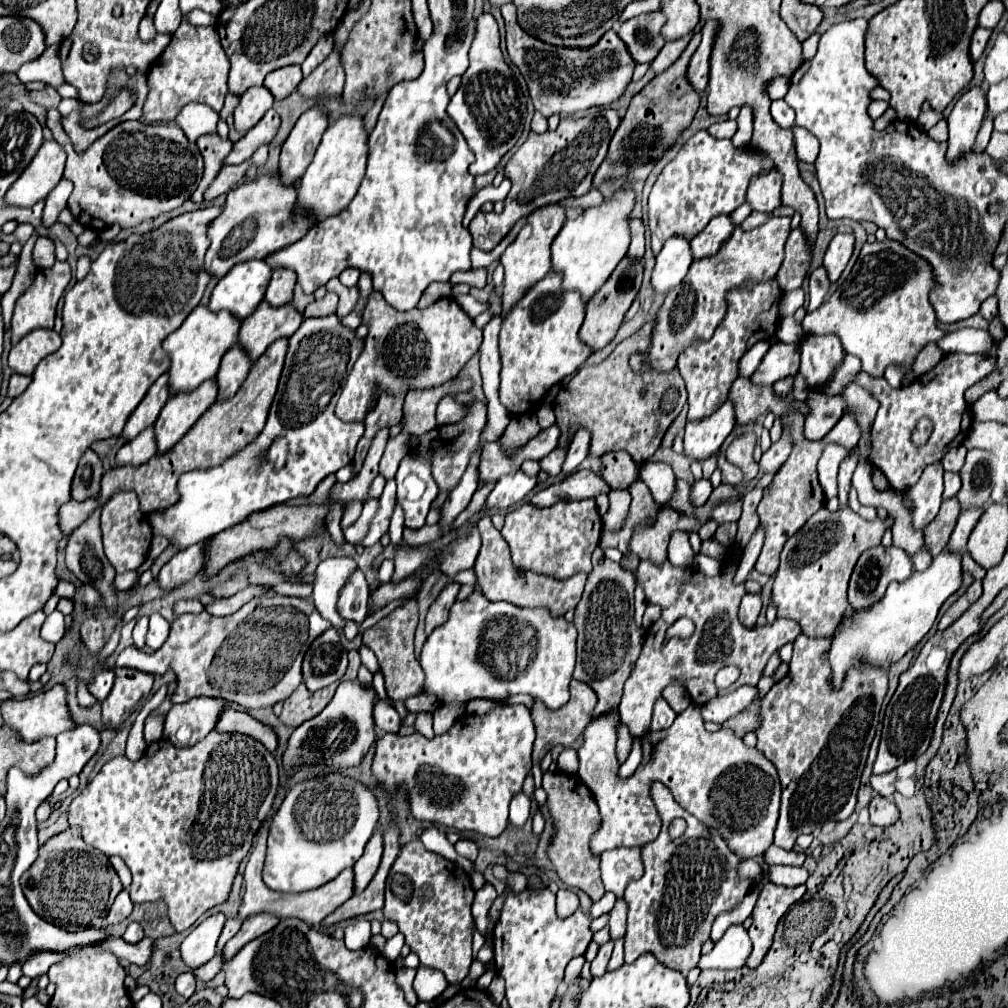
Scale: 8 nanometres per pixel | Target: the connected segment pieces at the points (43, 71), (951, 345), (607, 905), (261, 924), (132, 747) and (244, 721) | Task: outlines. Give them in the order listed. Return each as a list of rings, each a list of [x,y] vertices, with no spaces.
[[[48,46],[46,52],[40,58],[22,66],[16,76],[20,80],[24,80],[24,84],[32,82],[32,80],[46,82],[54,88],[64,84],[64,76],[62,76],[62,70],[60,70],[60,58],[58,58],[58,46]]]
[[[964,328],[964,330],[958,330],[958,332],[946,334],[936,344],[944,354],[964,352],[964,354],[990,354],[990,356],[996,356],[996,352],[998,352],[996,340],[990,336],[990,332],[974,330],[974,328]]]
[[[606,892],[598,902],[594,902],[594,904],[590,906],[590,910],[588,910],[586,914],[588,914],[590,918],[598,918],[598,916],[602,916],[602,914],[612,912],[614,904],[616,904],[616,896],[614,896],[614,893]]]
[[[260,912],[260,914],[252,914],[242,922],[240,932],[224,946],[224,960],[228,962],[244,944],[248,944],[250,940],[266,934],[272,930],[272,926],[276,926],[280,922],[280,918],[276,918],[274,914],[268,912]]]
[[[162,686],[162,688],[150,698],[150,702],[146,702],[144,708],[138,713],[126,743],[125,756],[128,759],[132,761],[139,760],[144,755],[144,752],[146,752],[145,748],[148,746],[143,735],[145,719],[164,698],[166,698],[166,686]]]
[[[226,708],[224,710],[224,714],[220,716],[220,722],[216,724],[216,730],[248,734],[248,736],[256,738],[258,742],[262,742],[272,754],[278,748],[278,736],[276,736],[276,732],[270,726],[266,726],[266,724],[254,720],[250,714],[238,712],[234,708]]]

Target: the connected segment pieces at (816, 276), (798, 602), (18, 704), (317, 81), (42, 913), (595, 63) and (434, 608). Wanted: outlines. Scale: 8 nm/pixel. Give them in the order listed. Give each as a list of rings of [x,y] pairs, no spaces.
[[[824,266],[816,268],[814,272],[809,273],[809,304],[807,313],[810,313],[818,308],[824,301],[824,298],[830,288],[828,276],[824,272]]]
[[[818,510],[808,518],[806,526],[788,538],[776,582],[772,590],[772,602],[776,604],[778,618],[796,620],[802,632],[810,638],[824,638],[836,632],[848,610],[848,580],[860,554],[868,548],[880,546],[884,532],[892,528],[892,518],[864,520],[852,510]]]
[[[54,686],[26,700],[8,700],[2,704],[2,716],[4,724],[18,730],[26,742],[40,740],[42,736],[58,736],[74,728],[62,686]]]
[[[334,48],[330,56],[308,78],[304,78],[298,84],[298,92],[306,98],[342,94],[342,88],[344,88],[344,68],[338,48]]]
[[[76,826],[52,836],[44,846],[40,846],[40,854],[28,872],[22,874],[20,886],[28,904],[42,920],[68,932],[104,928],[106,914],[122,890],[120,878],[108,856],[88,846]]]
[[[504,4],[500,8],[502,18],[506,22],[506,48],[510,60],[522,72],[534,108],[542,116],[552,114],[572,114],[580,110],[588,110],[592,106],[608,106],[622,96],[626,86],[632,80],[632,58],[624,44],[616,36],[616,32],[608,30],[604,38],[592,46],[592,50],[572,50],[572,48],[558,48],[548,46],[532,36],[528,36],[516,22],[516,8],[514,4]]]
[[[454,582],[448,584],[448,586],[440,592],[440,596],[436,598],[436,602],[430,606],[428,616],[426,616],[426,636],[430,636],[434,628],[442,626],[442,624],[448,620],[448,614],[450,614],[450,608],[452,608],[454,600],[456,600],[458,590],[460,590],[458,584],[454,584]]]

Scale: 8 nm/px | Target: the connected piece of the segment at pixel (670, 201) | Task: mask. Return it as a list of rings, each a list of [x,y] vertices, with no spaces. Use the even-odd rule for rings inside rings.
[[[708,132],[694,134],[676,154],[676,158],[664,166],[648,198],[648,216],[652,232],[652,250],[658,254],[670,236],[694,238],[706,228],[706,224],[720,214],[734,212],[746,202],[746,190],[750,178],[774,170],[774,162],[768,156],[754,154],[754,148],[736,148],[732,140],[718,140]]]

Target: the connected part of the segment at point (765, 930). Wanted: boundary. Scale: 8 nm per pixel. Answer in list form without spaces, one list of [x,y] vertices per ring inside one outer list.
[[[766,882],[760,890],[760,898],[756,902],[756,908],[752,912],[752,926],[748,930],[750,940],[752,940],[752,952],[746,960],[744,966],[748,968],[758,968],[762,958],[772,946],[772,938],[776,932],[778,920],[786,914],[786,910],[798,902],[806,892],[806,886],[796,886],[796,888],[784,888],[776,886],[772,882]]]

